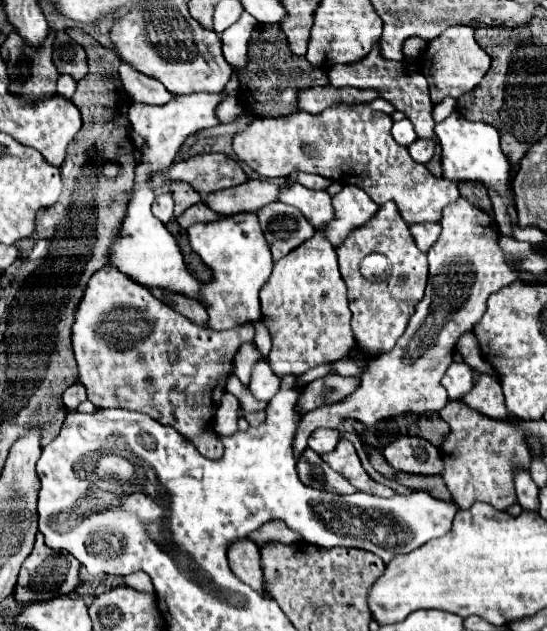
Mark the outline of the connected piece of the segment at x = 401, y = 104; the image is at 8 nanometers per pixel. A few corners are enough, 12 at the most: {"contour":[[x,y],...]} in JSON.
{"contour":[[379,47],[333,65],[333,87],[373,89],[431,139],[433,103],[421,73],[399,75]]}

